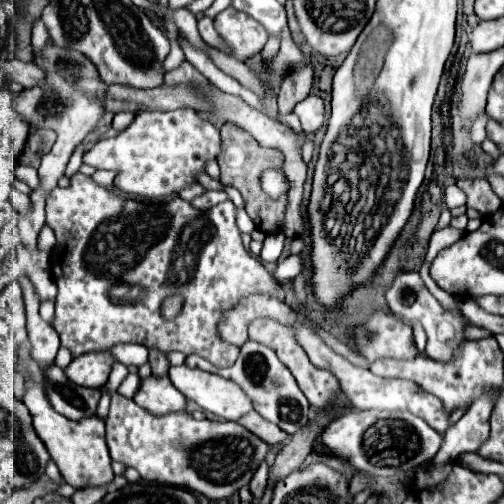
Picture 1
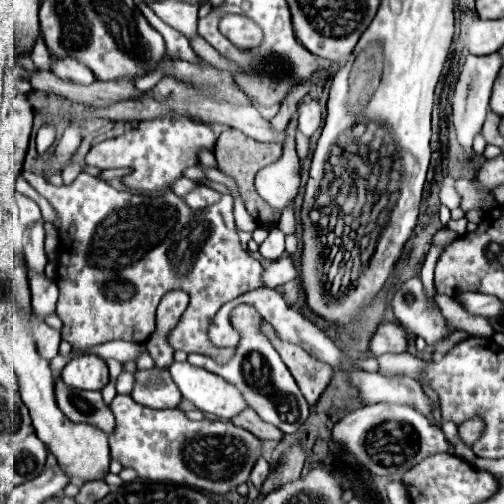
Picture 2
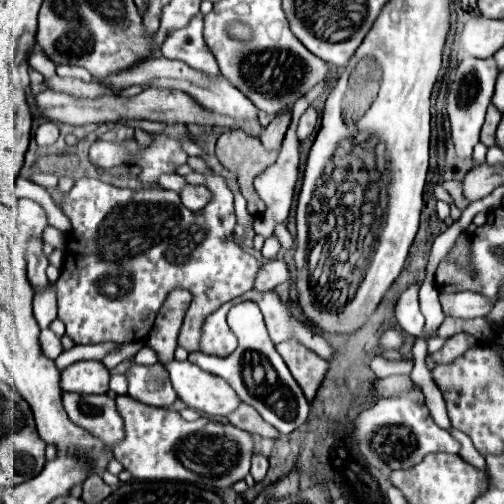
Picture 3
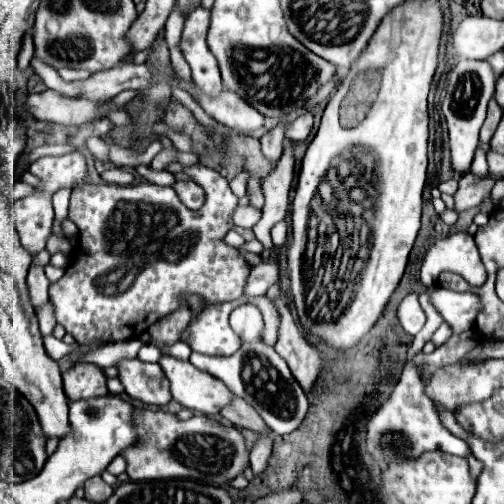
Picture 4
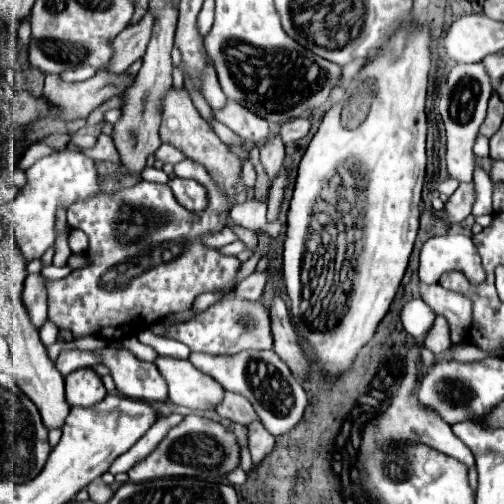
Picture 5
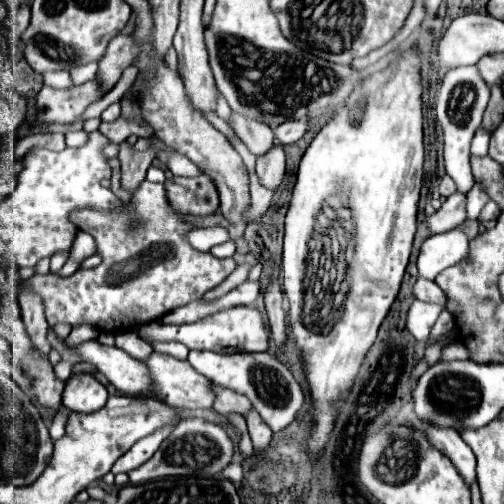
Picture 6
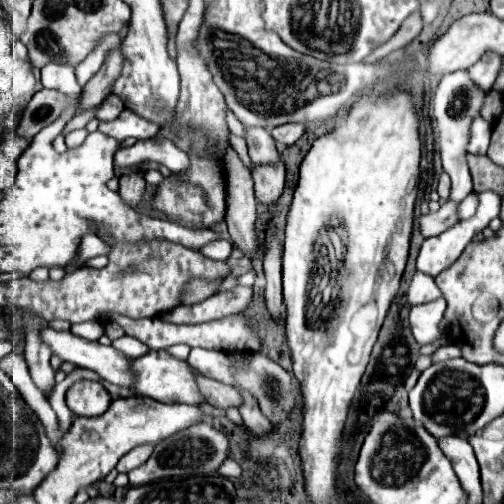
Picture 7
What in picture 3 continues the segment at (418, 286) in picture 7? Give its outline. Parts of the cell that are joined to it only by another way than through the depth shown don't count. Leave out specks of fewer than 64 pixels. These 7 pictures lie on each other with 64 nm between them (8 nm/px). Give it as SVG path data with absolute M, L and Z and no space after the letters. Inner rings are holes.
M456 292L456 294L440 294L440 304L446 316L478 318L486 316L492 310L494 298L486 298L478 292Z

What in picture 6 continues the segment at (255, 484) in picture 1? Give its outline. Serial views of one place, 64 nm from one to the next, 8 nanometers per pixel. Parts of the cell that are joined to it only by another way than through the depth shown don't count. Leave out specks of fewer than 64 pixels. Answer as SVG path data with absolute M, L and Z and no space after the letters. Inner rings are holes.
M254 410L246 416L246 422L248 422L248 434L254 444L254 452L264 452L270 446L272 430L264 424L264 420Z

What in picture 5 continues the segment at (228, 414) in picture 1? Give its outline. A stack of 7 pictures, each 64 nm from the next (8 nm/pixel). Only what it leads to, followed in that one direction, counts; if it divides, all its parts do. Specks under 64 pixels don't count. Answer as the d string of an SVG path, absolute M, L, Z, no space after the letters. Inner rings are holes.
M158 356L156 366L168 382L168 398L192 410L214 410L224 400L224 388L208 374L196 370L190 360Z

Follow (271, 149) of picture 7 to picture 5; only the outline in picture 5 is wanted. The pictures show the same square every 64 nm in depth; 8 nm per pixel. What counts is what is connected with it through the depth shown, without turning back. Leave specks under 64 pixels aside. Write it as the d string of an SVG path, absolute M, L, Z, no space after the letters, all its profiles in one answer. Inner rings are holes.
M226 100L224 108L220 108L220 110L212 108L212 114L218 122L226 124L232 132L236 132L248 144L260 146L270 136L268 122L234 100Z

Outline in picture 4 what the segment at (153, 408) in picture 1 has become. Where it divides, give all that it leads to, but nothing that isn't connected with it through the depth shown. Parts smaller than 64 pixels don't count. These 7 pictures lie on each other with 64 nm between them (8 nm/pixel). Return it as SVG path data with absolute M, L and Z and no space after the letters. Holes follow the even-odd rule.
M132 358L122 360L118 368L120 368L118 378L122 380L124 390L132 400L140 400L144 404L154 406L164 406L172 400L170 382L164 376L160 364L146 364L140 362L138 358Z

